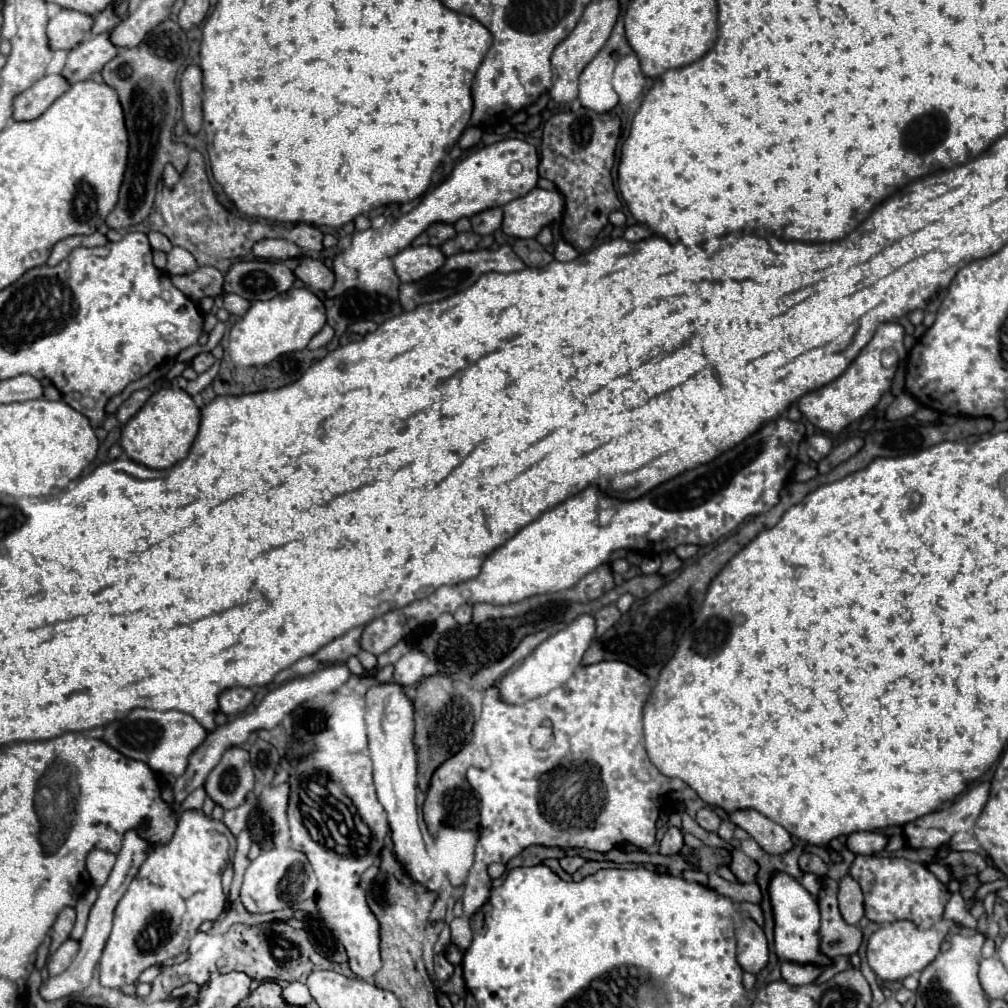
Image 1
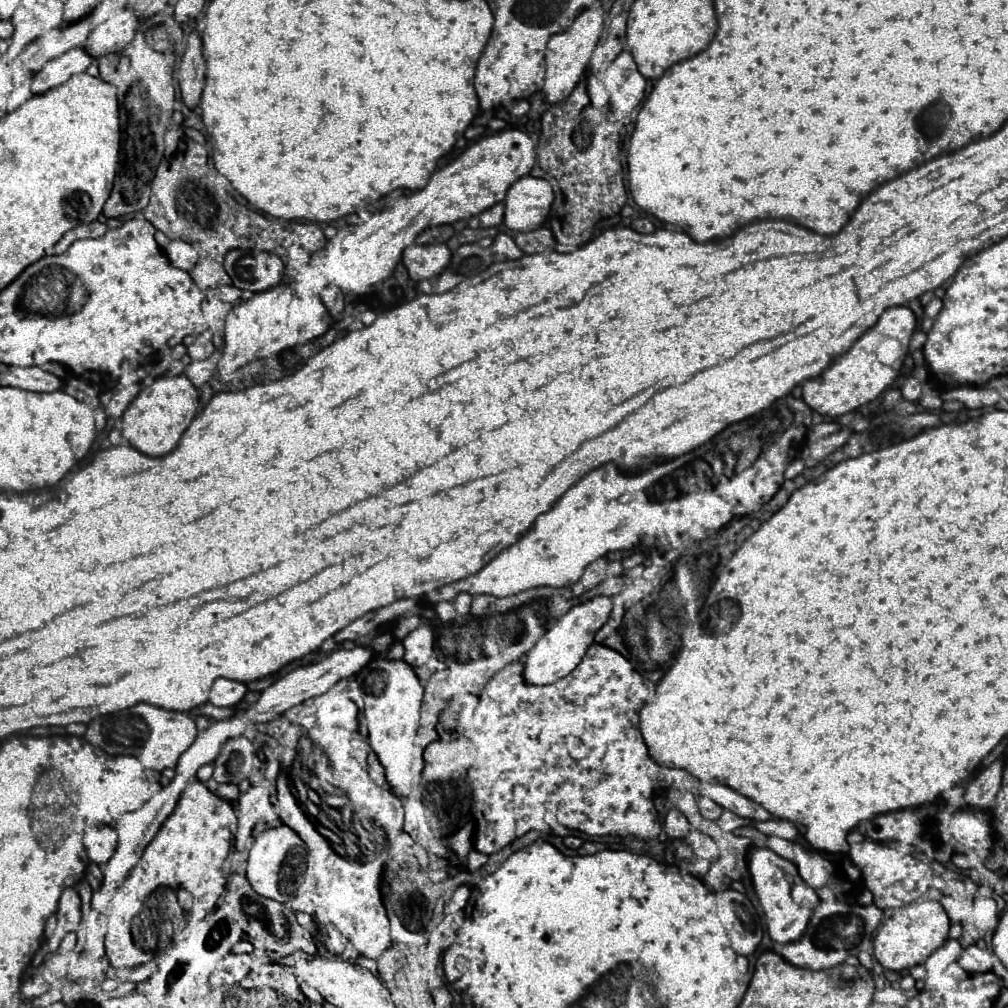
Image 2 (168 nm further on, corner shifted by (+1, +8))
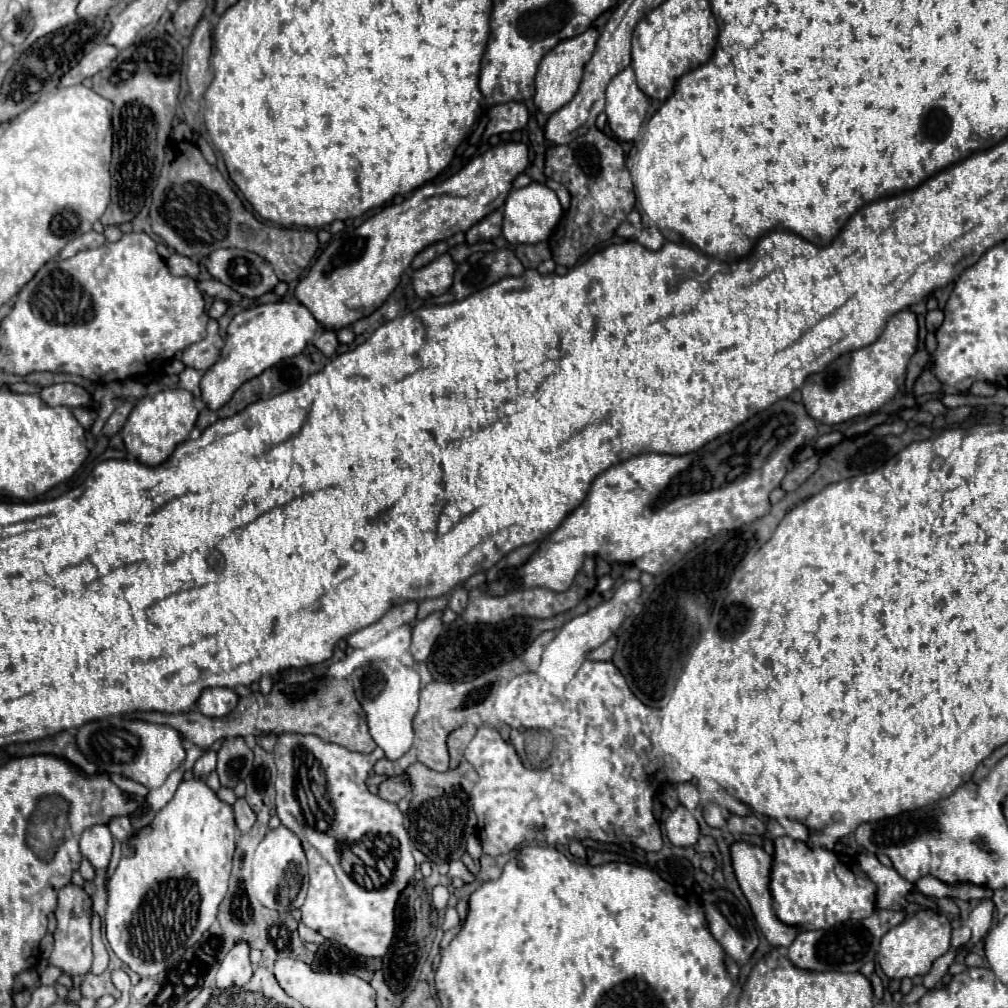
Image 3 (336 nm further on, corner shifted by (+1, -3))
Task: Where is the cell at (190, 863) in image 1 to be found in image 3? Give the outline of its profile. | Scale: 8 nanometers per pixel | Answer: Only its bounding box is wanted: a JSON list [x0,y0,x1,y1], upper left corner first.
[105,779,237,977]

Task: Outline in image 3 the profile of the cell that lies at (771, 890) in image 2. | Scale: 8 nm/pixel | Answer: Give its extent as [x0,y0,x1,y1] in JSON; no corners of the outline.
[731,841,799,947]

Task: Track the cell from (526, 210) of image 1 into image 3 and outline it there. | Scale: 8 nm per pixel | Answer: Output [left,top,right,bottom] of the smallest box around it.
[503,183,564,245]

